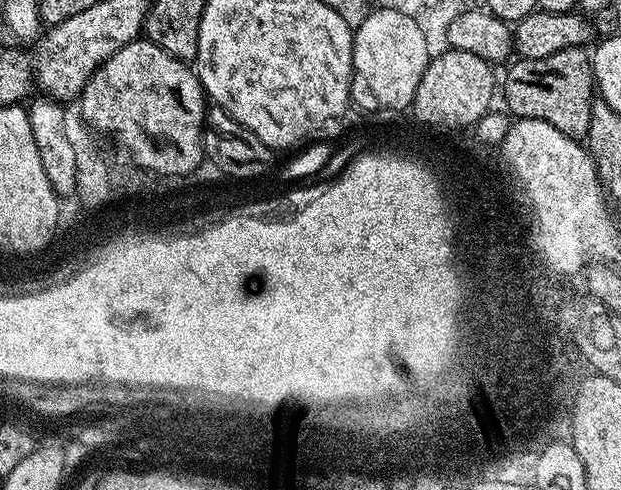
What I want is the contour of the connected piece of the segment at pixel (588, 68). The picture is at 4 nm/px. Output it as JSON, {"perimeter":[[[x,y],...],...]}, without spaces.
{"perimeter":[[[581,48],[561,50],[542,59],[514,61],[505,74],[505,102],[513,116],[543,120],[569,138],[584,139],[589,132],[595,99],[593,63],[585,52]]]}

